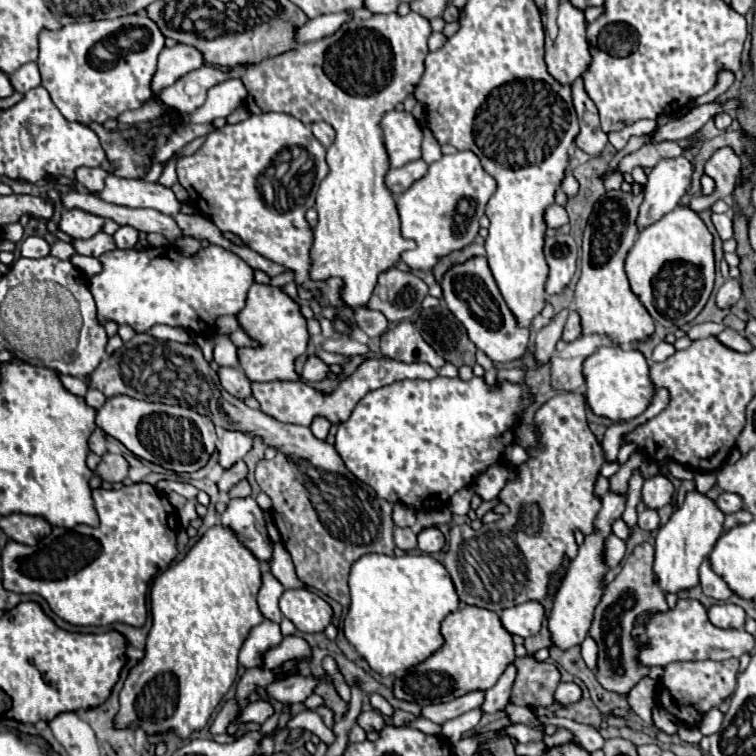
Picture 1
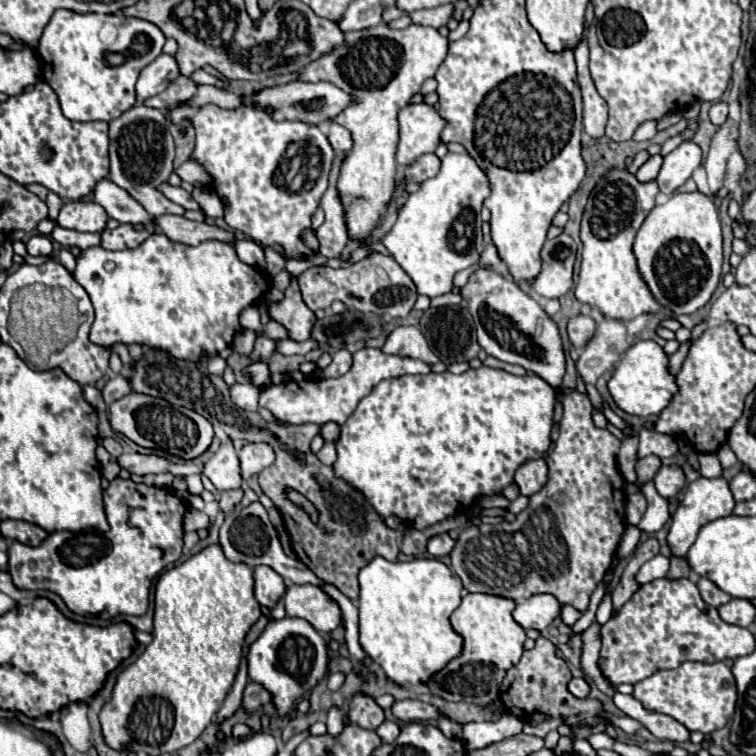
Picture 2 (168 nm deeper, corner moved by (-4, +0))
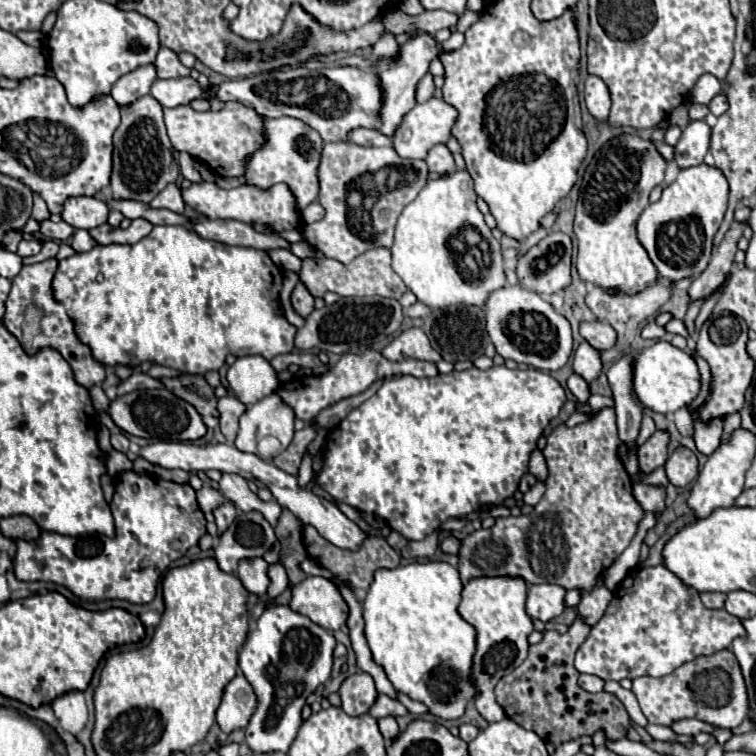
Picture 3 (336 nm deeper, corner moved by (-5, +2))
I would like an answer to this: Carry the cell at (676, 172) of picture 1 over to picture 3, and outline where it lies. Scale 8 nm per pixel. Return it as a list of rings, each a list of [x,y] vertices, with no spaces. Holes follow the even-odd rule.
[[[691,120],[675,146],[675,162],[679,168],[701,164],[711,140],[711,128],[705,120]]]

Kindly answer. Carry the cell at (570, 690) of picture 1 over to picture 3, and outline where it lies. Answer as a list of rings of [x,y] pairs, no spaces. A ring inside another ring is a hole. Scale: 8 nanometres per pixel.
[[[581,674],[579,676],[579,686],[587,692],[601,692],[605,686],[605,680],[599,676],[591,676],[591,674]]]

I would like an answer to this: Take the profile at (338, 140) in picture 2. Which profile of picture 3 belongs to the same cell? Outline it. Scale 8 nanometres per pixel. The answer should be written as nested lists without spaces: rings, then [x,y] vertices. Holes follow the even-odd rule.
[[[357,128],[349,134],[353,144],[359,146],[391,146],[391,138],[383,136],[379,130],[367,130],[367,128]]]

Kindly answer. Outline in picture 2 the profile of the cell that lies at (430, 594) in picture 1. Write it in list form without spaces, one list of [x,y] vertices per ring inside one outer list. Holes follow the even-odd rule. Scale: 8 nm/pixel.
[[[374,556],[358,574],[360,582],[360,646],[382,666],[386,676],[396,684],[426,682],[446,662],[456,658],[462,650],[462,638],[450,626],[450,614],[460,606],[462,582],[460,578],[436,558],[414,558],[408,562],[390,562]]]

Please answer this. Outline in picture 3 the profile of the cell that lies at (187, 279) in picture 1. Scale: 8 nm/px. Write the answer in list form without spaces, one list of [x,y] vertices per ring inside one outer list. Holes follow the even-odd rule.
[[[155,226],[151,234],[139,240],[135,246],[133,244],[107,244],[107,246],[99,244],[89,252],[75,254],[67,260],[59,260],[55,276],[51,280],[51,292],[55,300],[65,306],[67,314],[71,316],[75,324],[75,332],[79,340],[91,348],[91,354],[97,362],[101,362],[103,366],[113,366],[113,368],[117,364],[139,368],[141,362],[149,360],[153,364],[169,366],[189,374],[205,374],[209,370],[219,370],[225,364],[227,354],[233,354],[237,358],[257,354],[257,356],[263,356],[265,360],[271,360],[273,356],[279,356],[279,354],[289,354],[293,350],[293,338],[297,328],[287,322],[285,312],[281,308],[281,302],[279,302],[281,286],[283,286],[283,272],[277,264],[273,264],[267,252],[259,252],[255,248],[235,248],[235,246],[219,244],[213,240],[203,240],[199,234],[191,232],[191,228],[185,228],[185,226]]]

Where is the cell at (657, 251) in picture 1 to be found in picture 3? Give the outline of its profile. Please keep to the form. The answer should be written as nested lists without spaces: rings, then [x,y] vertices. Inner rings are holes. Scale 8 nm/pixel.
[[[699,164],[695,168],[681,168],[677,178],[663,188],[661,198],[641,212],[637,236],[663,278],[679,282],[687,276],[697,276],[707,268],[713,236],[723,220],[727,198],[729,188],[723,172],[715,166]]]

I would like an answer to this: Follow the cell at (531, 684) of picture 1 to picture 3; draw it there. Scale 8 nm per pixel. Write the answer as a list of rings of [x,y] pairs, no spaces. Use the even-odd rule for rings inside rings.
[[[581,616],[575,618],[565,634],[545,630],[543,640],[529,648],[525,662],[511,674],[503,676],[503,680],[499,680],[495,686],[497,704],[505,710],[505,714],[523,728],[533,730],[543,742],[559,746],[571,738],[593,736],[597,730],[603,730],[605,740],[621,740],[631,728],[629,714],[615,694],[591,694],[577,684],[579,672],[575,672],[573,656],[579,644],[583,644],[583,640],[589,636],[589,630],[591,626],[581,620]]]

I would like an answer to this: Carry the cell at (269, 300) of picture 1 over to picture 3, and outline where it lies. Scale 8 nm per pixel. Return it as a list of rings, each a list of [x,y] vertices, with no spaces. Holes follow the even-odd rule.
[[[297,282],[293,294],[291,294],[291,304],[295,308],[295,312],[303,318],[307,318],[313,312],[313,296],[307,292],[303,282]]]

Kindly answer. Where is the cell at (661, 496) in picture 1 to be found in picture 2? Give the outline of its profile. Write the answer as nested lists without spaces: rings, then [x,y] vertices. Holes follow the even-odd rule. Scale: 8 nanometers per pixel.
[[[662,466],[654,476],[654,486],[664,498],[676,496],[684,486],[684,472],[678,466]]]

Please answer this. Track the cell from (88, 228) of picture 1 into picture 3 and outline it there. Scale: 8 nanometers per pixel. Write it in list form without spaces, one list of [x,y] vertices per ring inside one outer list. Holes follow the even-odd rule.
[[[71,196],[71,200],[67,200],[61,216],[73,228],[91,230],[95,226],[105,224],[107,214],[109,214],[109,208],[105,202],[101,202],[97,198],[87,198],[87,196]]]

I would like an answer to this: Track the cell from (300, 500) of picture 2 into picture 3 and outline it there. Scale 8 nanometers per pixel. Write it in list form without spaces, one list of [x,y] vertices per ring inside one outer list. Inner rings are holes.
[[[155,442],[155,444],[147,444],[145,448],[141,448],[139,456],[143,456],[145,460],[149,460],[151,464],[159,464],[163,468],[181,468],[181,470],[219,470],[223,474],[239,474],[245,480],[253,480],[253,482],[261,482],[263,486],[267,486],[271,490],[271,494],[275,496],[275,500],[283,506],[289,508],[305,526],[315,526],[317,532],[327,538],[331,544],[339,546],[339,548],[347,548],[347,550],[359,550],[361,544],[367,540],[367,534],[355,524],[351,522],[335,504],[331,504],[325,498],[315,496],[311,490],[307,488],[299,488],[297,486],[297,478],[279,470],[275,464],[261,460],[255,454],[247,454],[237,450],[233,444],[205,444],[205,446],[195,446],[191,442]]]

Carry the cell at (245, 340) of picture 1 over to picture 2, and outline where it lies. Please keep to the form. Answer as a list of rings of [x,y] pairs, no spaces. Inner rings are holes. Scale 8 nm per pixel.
[[[278,340],[276,342],[276,350],[280,354],[286,354],[286,356],[292,356],[292,354],[308,354],[310,350],[318,348],[318,342],[316,340],[306,340],[306,342],[294,342],[294,340]]]

